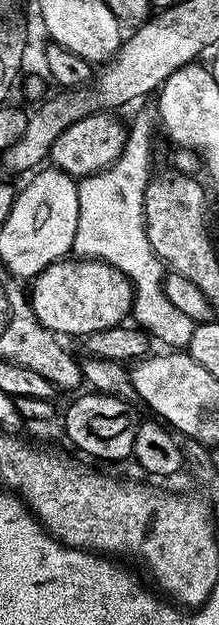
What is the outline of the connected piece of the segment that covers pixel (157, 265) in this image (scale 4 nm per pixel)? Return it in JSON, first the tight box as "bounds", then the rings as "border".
{"bounds":[72,91,196,350],"border":[[[158,91],[143,96],[139,101],[139,107],[141,110],[134,114],[131,124],[129,120],[126,144],[115,163],[105,171],[95,172],[78,181],[77,231],[74,235],[72,251],[82,259],[105,261],[125,273],[135,289],[131,315],[134,323],[147,332],[152,339],[157,338],[167,345],[165,347],[168,349],[181,350],[190,345],[196,323],[175,307],[165,292],[164,278],[167,272],[163,261],[153,250],[152,243],[149,242],[143,214],[144,190],[147,189],[153,170],[153,167],[151,168],[151,134],[160,118]]]}

